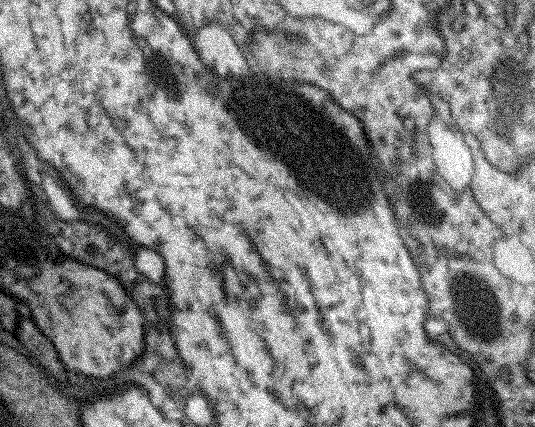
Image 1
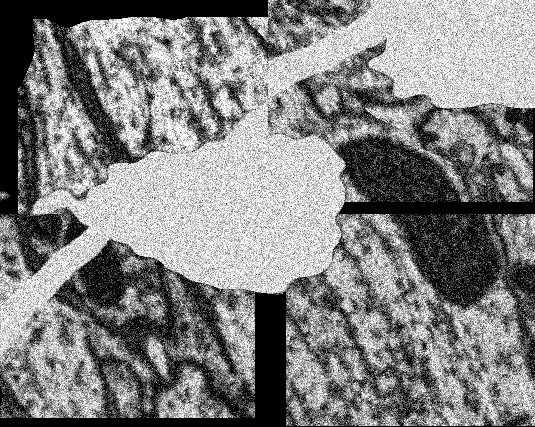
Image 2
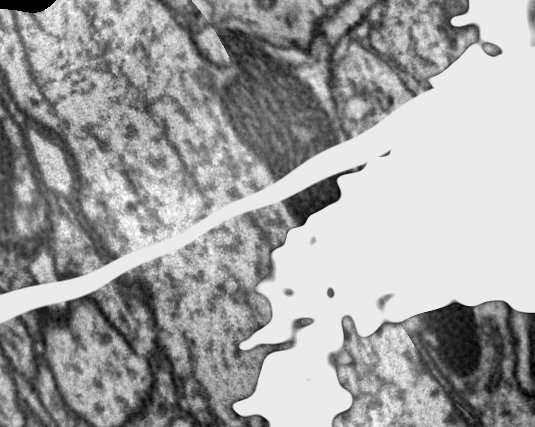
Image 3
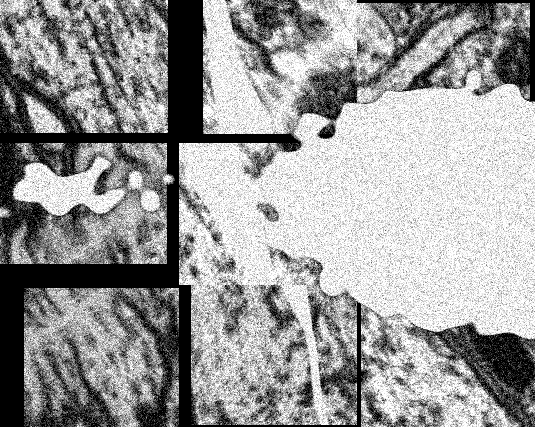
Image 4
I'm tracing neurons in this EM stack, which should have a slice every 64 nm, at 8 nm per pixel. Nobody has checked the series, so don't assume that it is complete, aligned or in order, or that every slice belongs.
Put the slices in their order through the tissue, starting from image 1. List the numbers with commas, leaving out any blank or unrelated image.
1, 3, 4, 2

